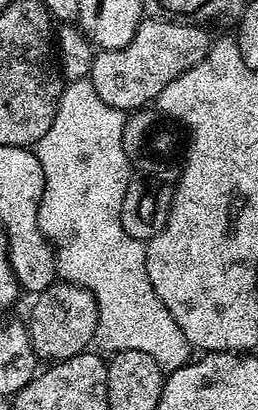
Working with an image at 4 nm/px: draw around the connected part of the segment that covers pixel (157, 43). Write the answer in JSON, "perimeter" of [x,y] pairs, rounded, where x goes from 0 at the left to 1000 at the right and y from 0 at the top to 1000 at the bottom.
{"perimeter":[[[543,51],[500,107],[450,122],[384,122],[353,144],[345,198],[376,234],[442,268],[531,271],[597,251],[616,229],[686,185],[702,185],[802,134],[810,90],[756,63],[705,63],[705,51]]]}

